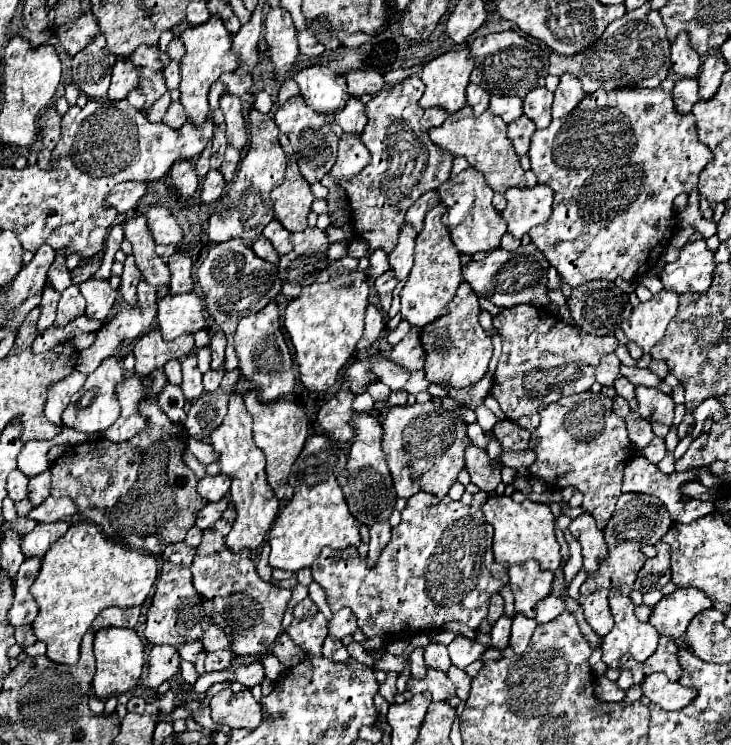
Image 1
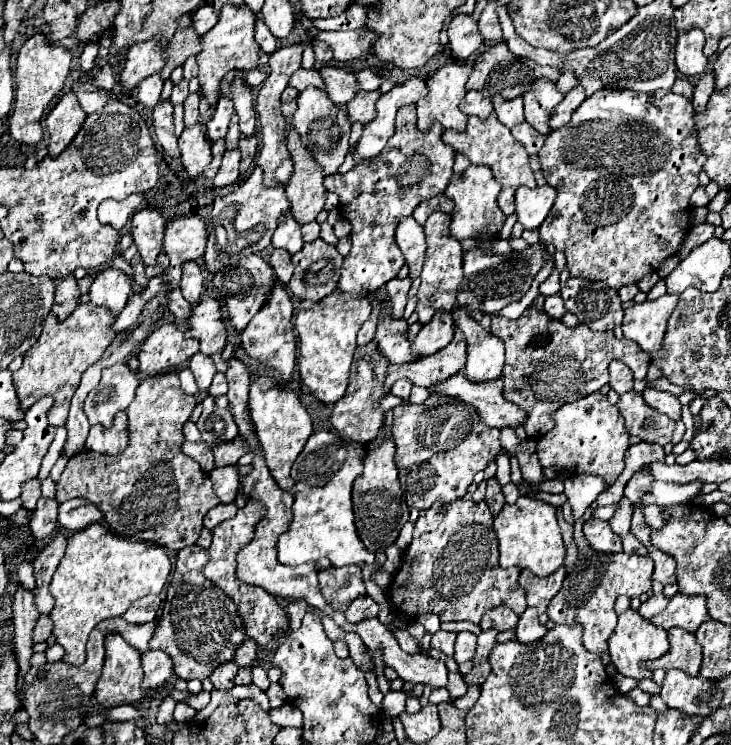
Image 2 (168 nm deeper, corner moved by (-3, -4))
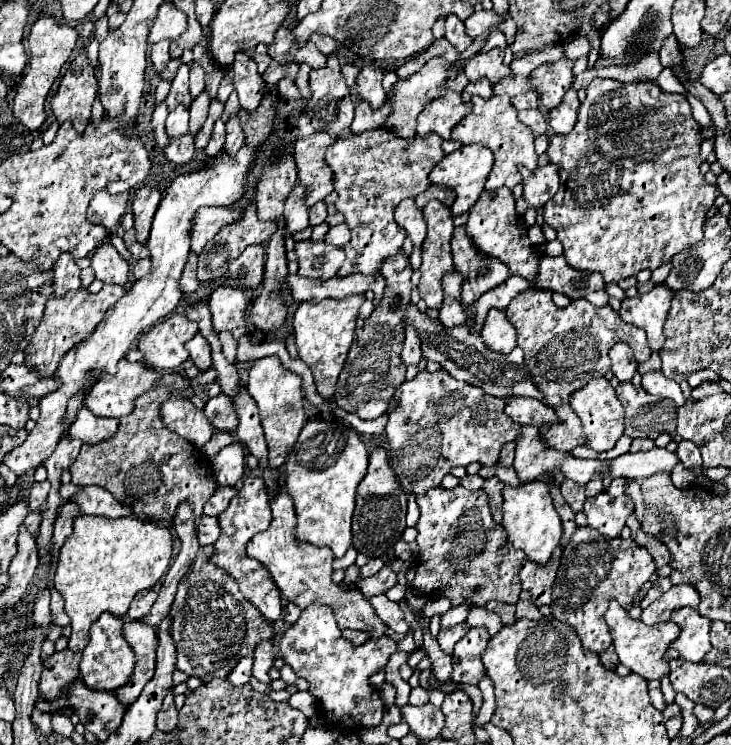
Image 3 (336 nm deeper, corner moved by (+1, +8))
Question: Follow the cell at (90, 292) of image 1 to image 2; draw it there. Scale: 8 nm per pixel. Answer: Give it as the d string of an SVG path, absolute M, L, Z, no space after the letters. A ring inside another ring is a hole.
M105 268L101 270L89 290L91 302L97 306L107 306L113 314L119 314L131 294L131 278L117 270L117 268Z

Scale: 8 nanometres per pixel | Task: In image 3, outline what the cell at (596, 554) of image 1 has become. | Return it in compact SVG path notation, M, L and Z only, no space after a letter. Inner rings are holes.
M607 492L597 494L595 498L585 500L583 514L587 516L587 524L601 532L603 536L617 538L625 526L627 516L633 512L633 500L629 496L613 498Z

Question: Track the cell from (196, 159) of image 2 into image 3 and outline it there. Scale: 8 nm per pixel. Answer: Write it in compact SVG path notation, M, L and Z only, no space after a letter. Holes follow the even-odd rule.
M201 92L195 100L193 100L193 104L191 104L191 108L189 108L189 112L191 112L191 120L189 120L189 134L191 136L195 136L201 128L203 128L203 124L205 124L205 116L207 116L207 108L209 108L209 96L207 96L207 92Z

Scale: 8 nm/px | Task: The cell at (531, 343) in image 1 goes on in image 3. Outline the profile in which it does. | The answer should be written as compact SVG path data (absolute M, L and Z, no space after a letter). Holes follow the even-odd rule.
M527 288L505 310L507 320L517 330L517 346L525 352L525 366L533 384L541 390L545 406L559 408L561 404L569 404L569 396L575 390L583 388L591 378L605 376L611 366L607 352L617 342L627 342L639 364L649 360L651 348L645 332L625 324L611 306L593 308L587 300L571 300L567 308L557 308L551 296L551 290Z

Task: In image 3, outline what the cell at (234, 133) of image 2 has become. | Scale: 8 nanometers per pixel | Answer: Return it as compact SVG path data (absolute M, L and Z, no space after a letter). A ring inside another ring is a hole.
M233 92L231 96L229 96L229 100L225 102L224 112L221 116L223 122L227 122L232 116L235 116L239 111L239 99L238 95Z

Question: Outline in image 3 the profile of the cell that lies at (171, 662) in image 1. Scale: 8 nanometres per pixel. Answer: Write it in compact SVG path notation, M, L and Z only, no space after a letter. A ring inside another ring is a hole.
M125 622L123 636L135 650L137 666L133 672L133 680L129 680L129 684L125 684L121 692L115 692L115 696L119 698L119 702L125 702L125 706L129 706L133 700L137 700L143 686L147 684L147 680L151 680L155 672L155 652L159 640L155 628L149 628L139 622Z

